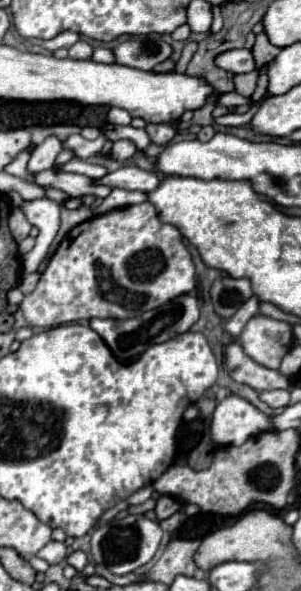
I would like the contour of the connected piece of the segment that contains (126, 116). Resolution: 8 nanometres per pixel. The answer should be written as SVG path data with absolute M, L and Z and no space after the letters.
M110 108L107 116L107 122L111 124L122 124L122 126L128 126L132 120L132 116L126 110L121 108Z

